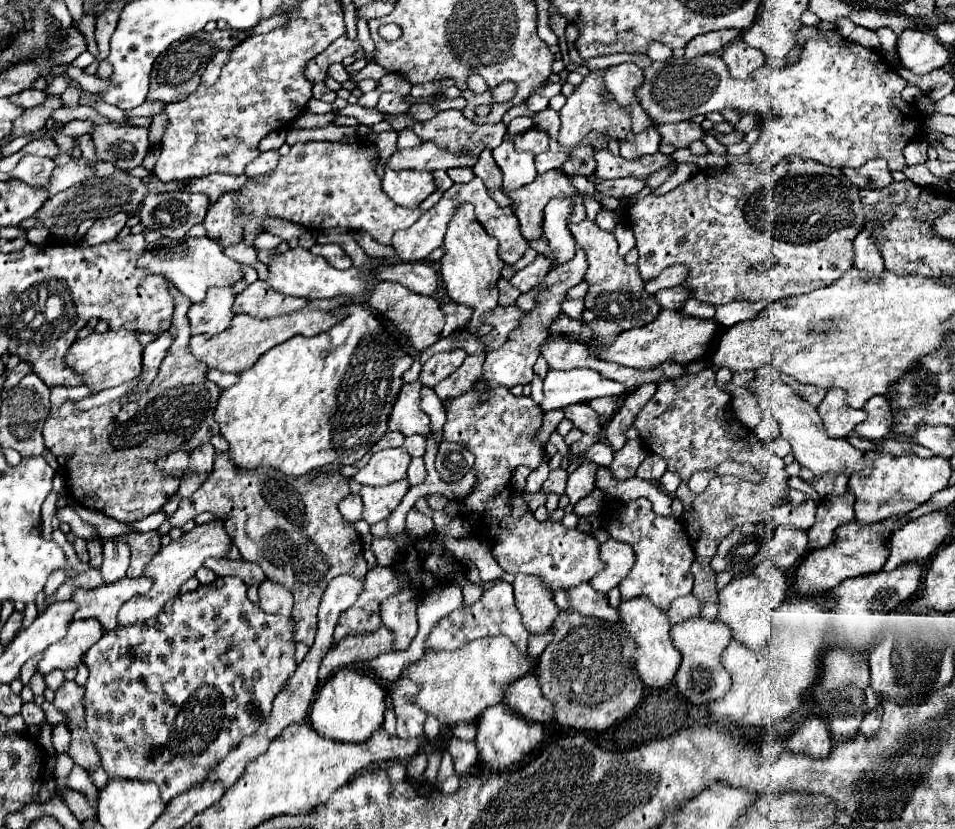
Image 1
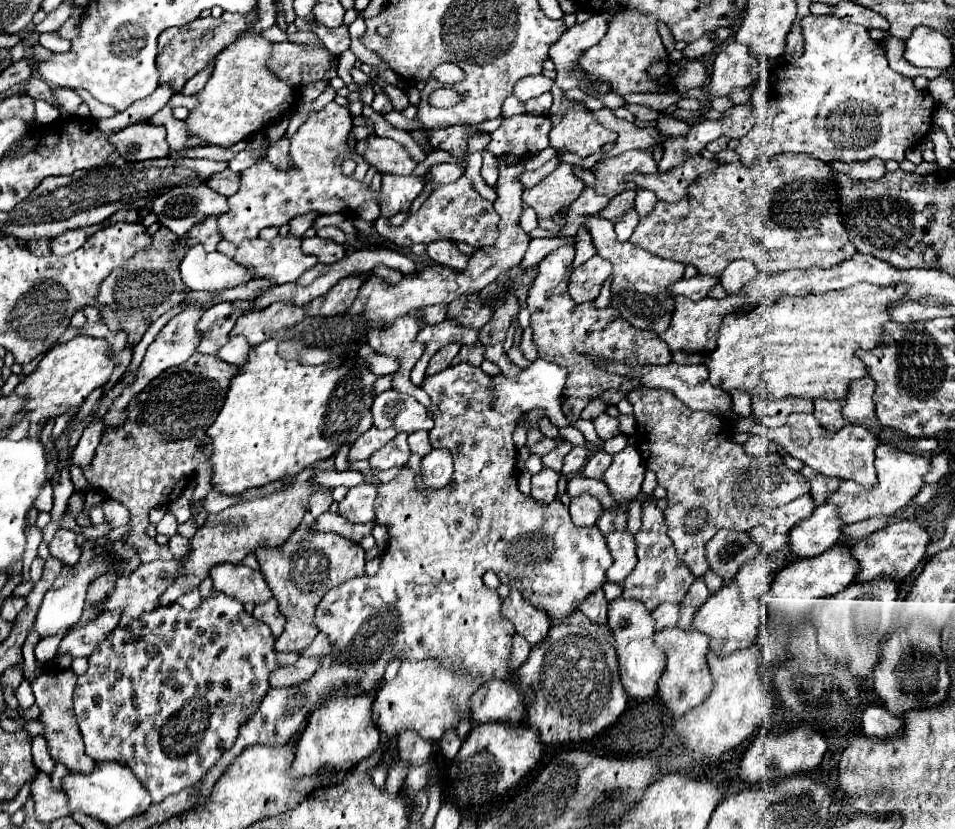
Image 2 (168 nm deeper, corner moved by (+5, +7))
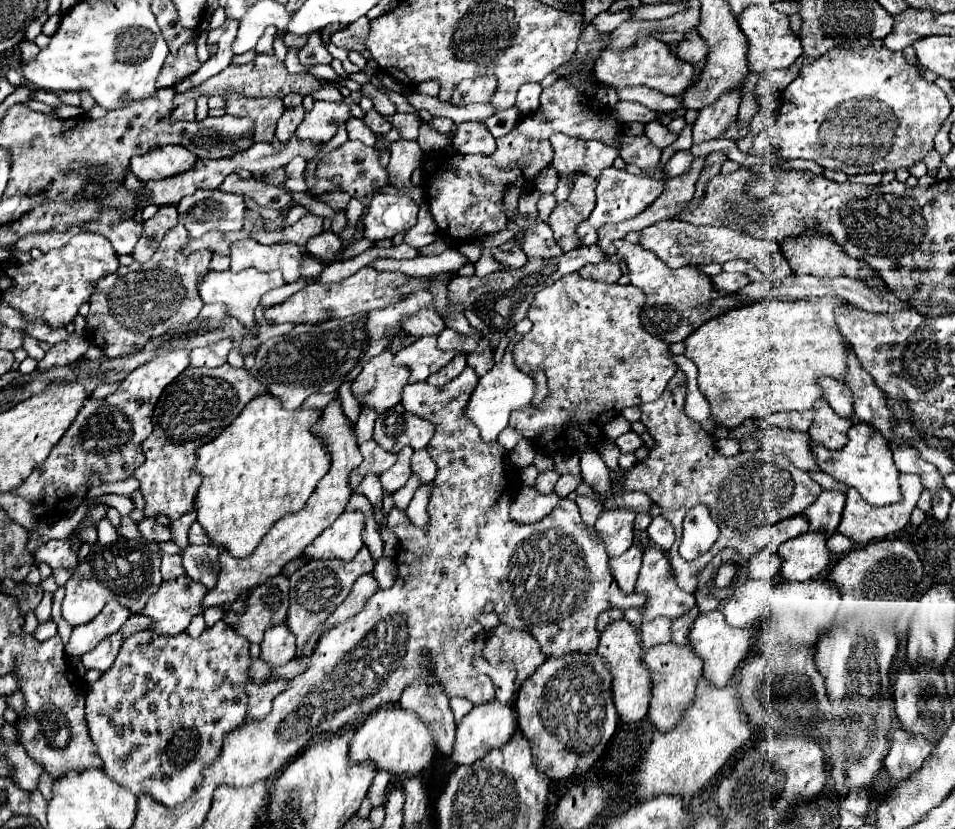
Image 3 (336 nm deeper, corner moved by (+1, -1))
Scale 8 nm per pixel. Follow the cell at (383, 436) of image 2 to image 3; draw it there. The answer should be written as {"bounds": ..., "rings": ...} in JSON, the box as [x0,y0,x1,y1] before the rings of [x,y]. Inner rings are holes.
{"bounds":[350,440,396,492],"rings":[[[372,440],[366,442],[366,444],[362,444],[360,452],[364,456],[364,462],[350,472],[350,488],[352,488],[352,492],[364,480],[364,476],[368,476],[368,474],[380,476],[382,472],[386,472],[396,462],[396,454],[386,454],[386,450],[382,450]]]}

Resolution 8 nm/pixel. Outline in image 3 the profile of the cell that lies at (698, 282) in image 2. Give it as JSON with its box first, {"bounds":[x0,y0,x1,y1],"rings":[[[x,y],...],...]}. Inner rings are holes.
{"bounds":[712,272,750,294],"rings":[[[722,272],[722,274],[714,276],[712,282],[714,282],[714,286],[716,286],[718,290],[726,290],[728,294],[734,294],[734,292],[738,292],[742,286],[750,284],[750,278],[748,278],[746,274],[728,274],[728,272]]]}

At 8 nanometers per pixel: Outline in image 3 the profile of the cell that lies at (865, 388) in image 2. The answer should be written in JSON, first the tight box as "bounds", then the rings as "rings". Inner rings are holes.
{"bounds":[818,378,852,416],"rings":[[[818,378],[818,386],[822,386],[824,400],[828,400],[838,416],[852,416],[852,392],[844,382],[838,382],[834,378]]]}

